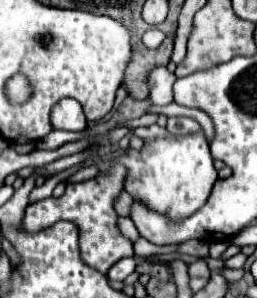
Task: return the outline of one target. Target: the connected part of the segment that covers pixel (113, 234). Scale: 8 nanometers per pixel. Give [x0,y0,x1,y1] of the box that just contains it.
[19,163,133,275]

